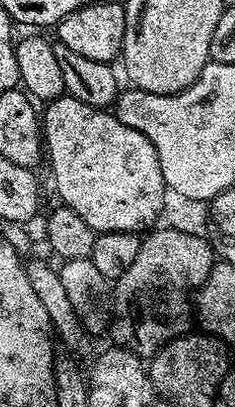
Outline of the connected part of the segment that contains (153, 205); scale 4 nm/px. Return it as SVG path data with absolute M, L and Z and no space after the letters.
M67 94L51 101L45 108L48 109L42 112L42 140L46 145L47 159L48 156L52 159L52 176L56 179L57 194L64 199L61 200L63 207L74 210L74 214L81 216L82 222L95 232L140 232L155 225L161 219L166 185L162 178L162 162L158 162L150 138L126 126L111 111L92 108Z

